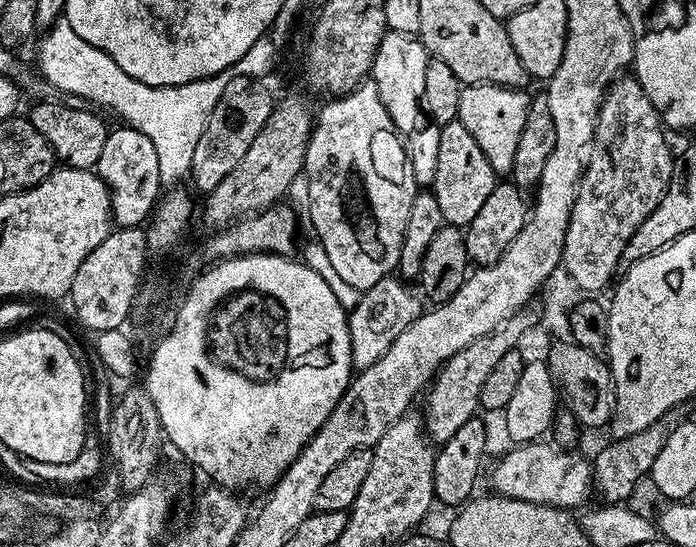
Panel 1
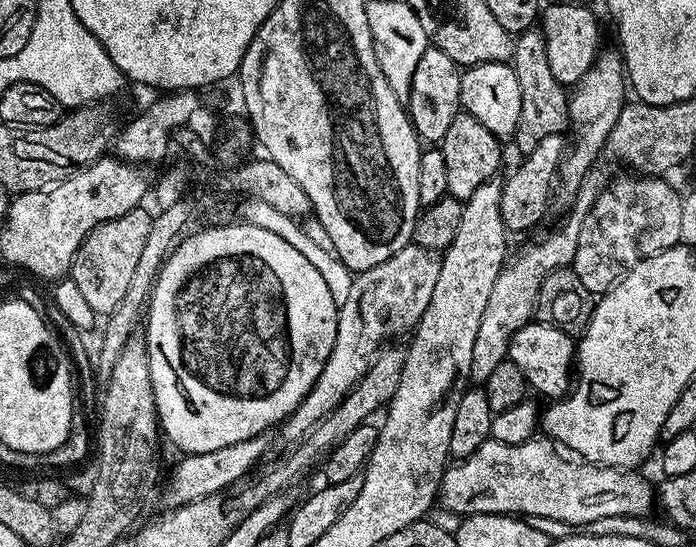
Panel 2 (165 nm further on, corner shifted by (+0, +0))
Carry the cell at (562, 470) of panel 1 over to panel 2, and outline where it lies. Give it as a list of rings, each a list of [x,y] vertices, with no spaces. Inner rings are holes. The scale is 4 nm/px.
[[[490,438],[485,444],[478,446],[478,450],[470,454],[470,458],[449,463],[440,483],[439,499],[443,507],[464,516],[511,514],[517,518],[537,516],[584,524],[618,515],[647,517],[650,513],[648,511],[657,503],[654,484],[643,476],[643,471],[591,464],[564,444],[557,444],[551,438],[540,439],[533,438],[521,444],[503,444]]]

